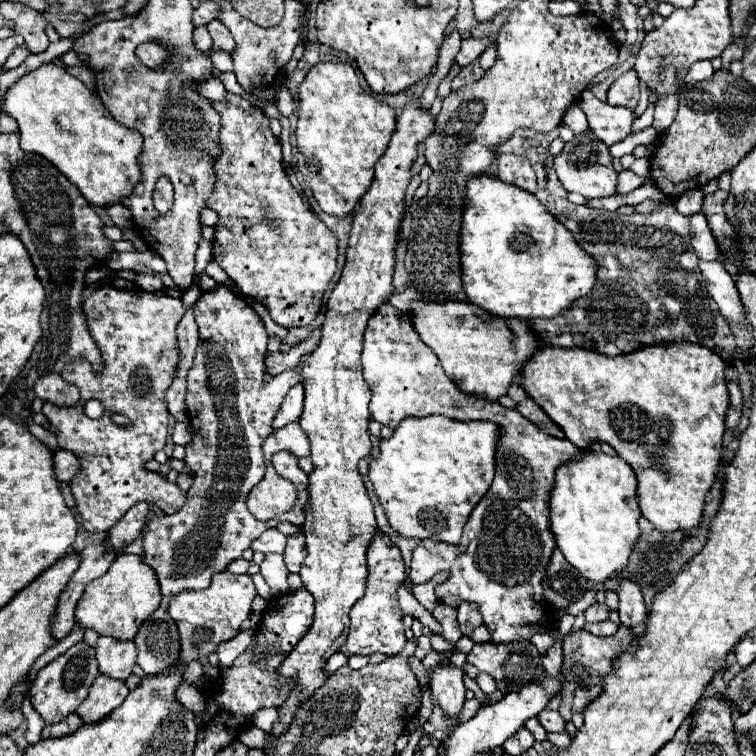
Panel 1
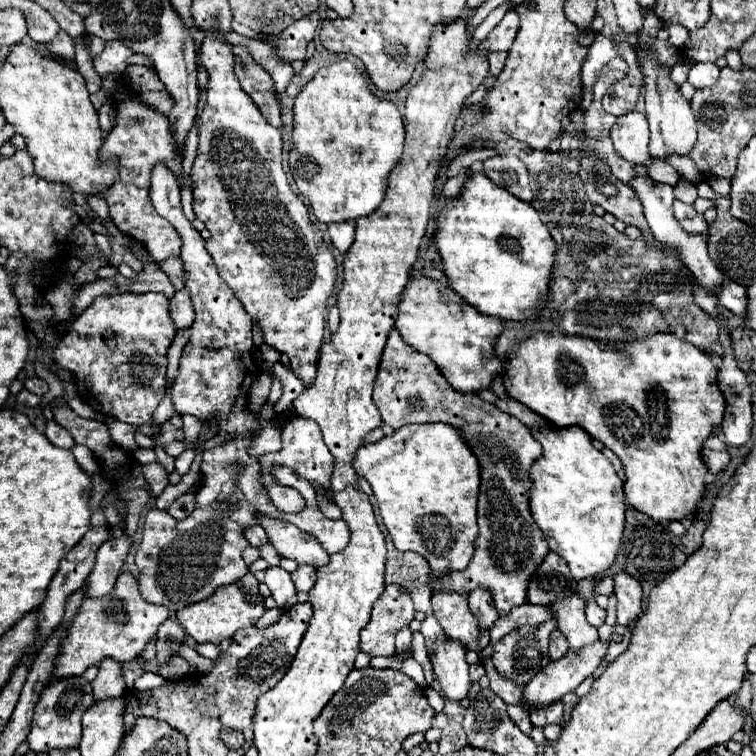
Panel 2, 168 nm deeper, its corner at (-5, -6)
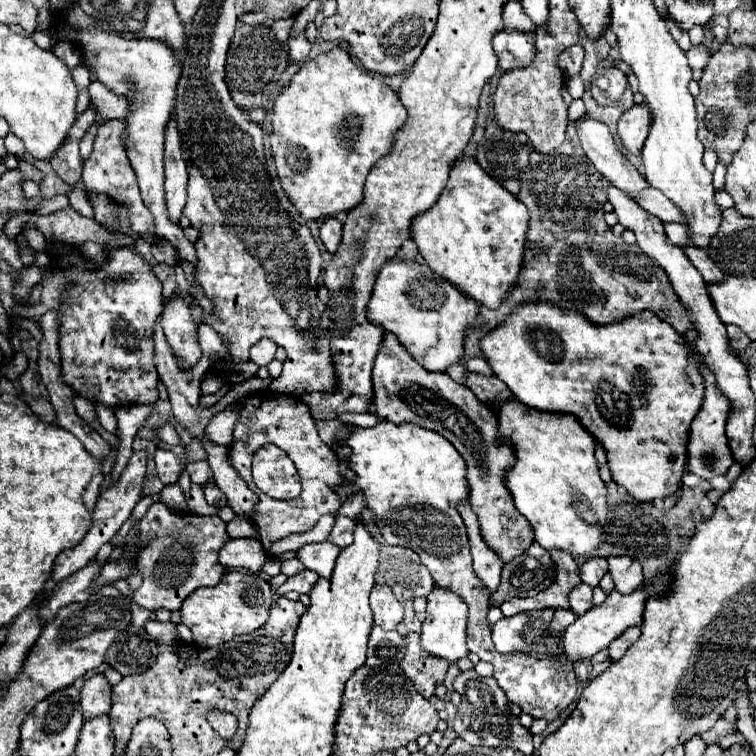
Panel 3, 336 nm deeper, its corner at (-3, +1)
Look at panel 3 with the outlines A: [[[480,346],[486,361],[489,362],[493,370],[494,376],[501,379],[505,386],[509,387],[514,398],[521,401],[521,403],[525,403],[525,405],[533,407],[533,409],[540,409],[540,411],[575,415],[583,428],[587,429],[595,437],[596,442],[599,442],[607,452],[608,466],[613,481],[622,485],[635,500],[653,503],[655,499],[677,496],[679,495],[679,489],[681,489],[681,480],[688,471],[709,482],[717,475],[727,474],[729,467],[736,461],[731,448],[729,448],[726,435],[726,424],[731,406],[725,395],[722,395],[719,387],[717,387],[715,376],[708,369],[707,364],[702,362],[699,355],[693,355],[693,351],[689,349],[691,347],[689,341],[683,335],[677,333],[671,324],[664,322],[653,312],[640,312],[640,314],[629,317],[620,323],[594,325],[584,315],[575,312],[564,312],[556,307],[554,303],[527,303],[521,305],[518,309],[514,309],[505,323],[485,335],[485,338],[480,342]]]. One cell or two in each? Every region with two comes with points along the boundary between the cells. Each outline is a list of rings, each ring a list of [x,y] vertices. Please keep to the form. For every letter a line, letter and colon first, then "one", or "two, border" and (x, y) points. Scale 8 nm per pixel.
A: two, border (703, 363), (699, 367), (704, 379), (704, 396), (690, 423), (686, 444), (688, 470)

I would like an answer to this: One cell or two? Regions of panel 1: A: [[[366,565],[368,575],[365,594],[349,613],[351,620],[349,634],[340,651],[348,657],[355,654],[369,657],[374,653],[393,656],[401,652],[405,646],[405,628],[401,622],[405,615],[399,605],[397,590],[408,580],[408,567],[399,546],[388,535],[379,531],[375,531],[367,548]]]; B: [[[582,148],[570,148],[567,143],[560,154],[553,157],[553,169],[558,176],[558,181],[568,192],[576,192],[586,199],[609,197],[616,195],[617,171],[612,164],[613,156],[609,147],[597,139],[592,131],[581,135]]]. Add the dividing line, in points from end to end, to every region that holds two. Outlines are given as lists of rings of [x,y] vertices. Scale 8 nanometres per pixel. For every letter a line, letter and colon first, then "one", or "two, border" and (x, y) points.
A: one
B: one

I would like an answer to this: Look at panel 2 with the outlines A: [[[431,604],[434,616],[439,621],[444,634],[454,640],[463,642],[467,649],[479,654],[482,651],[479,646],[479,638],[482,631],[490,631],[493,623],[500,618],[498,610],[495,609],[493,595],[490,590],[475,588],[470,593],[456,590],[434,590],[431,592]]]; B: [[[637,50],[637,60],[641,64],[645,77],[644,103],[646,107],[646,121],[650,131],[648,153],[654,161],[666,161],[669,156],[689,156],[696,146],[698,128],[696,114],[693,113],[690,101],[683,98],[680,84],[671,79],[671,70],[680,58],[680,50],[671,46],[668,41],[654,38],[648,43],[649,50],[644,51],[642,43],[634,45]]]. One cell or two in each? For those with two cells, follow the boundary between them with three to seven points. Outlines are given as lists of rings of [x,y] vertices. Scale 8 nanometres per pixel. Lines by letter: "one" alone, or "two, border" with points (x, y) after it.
A: two, border (469, 593), (467, 598), (468, 607), (478, 621), (481, 631)
B: one

